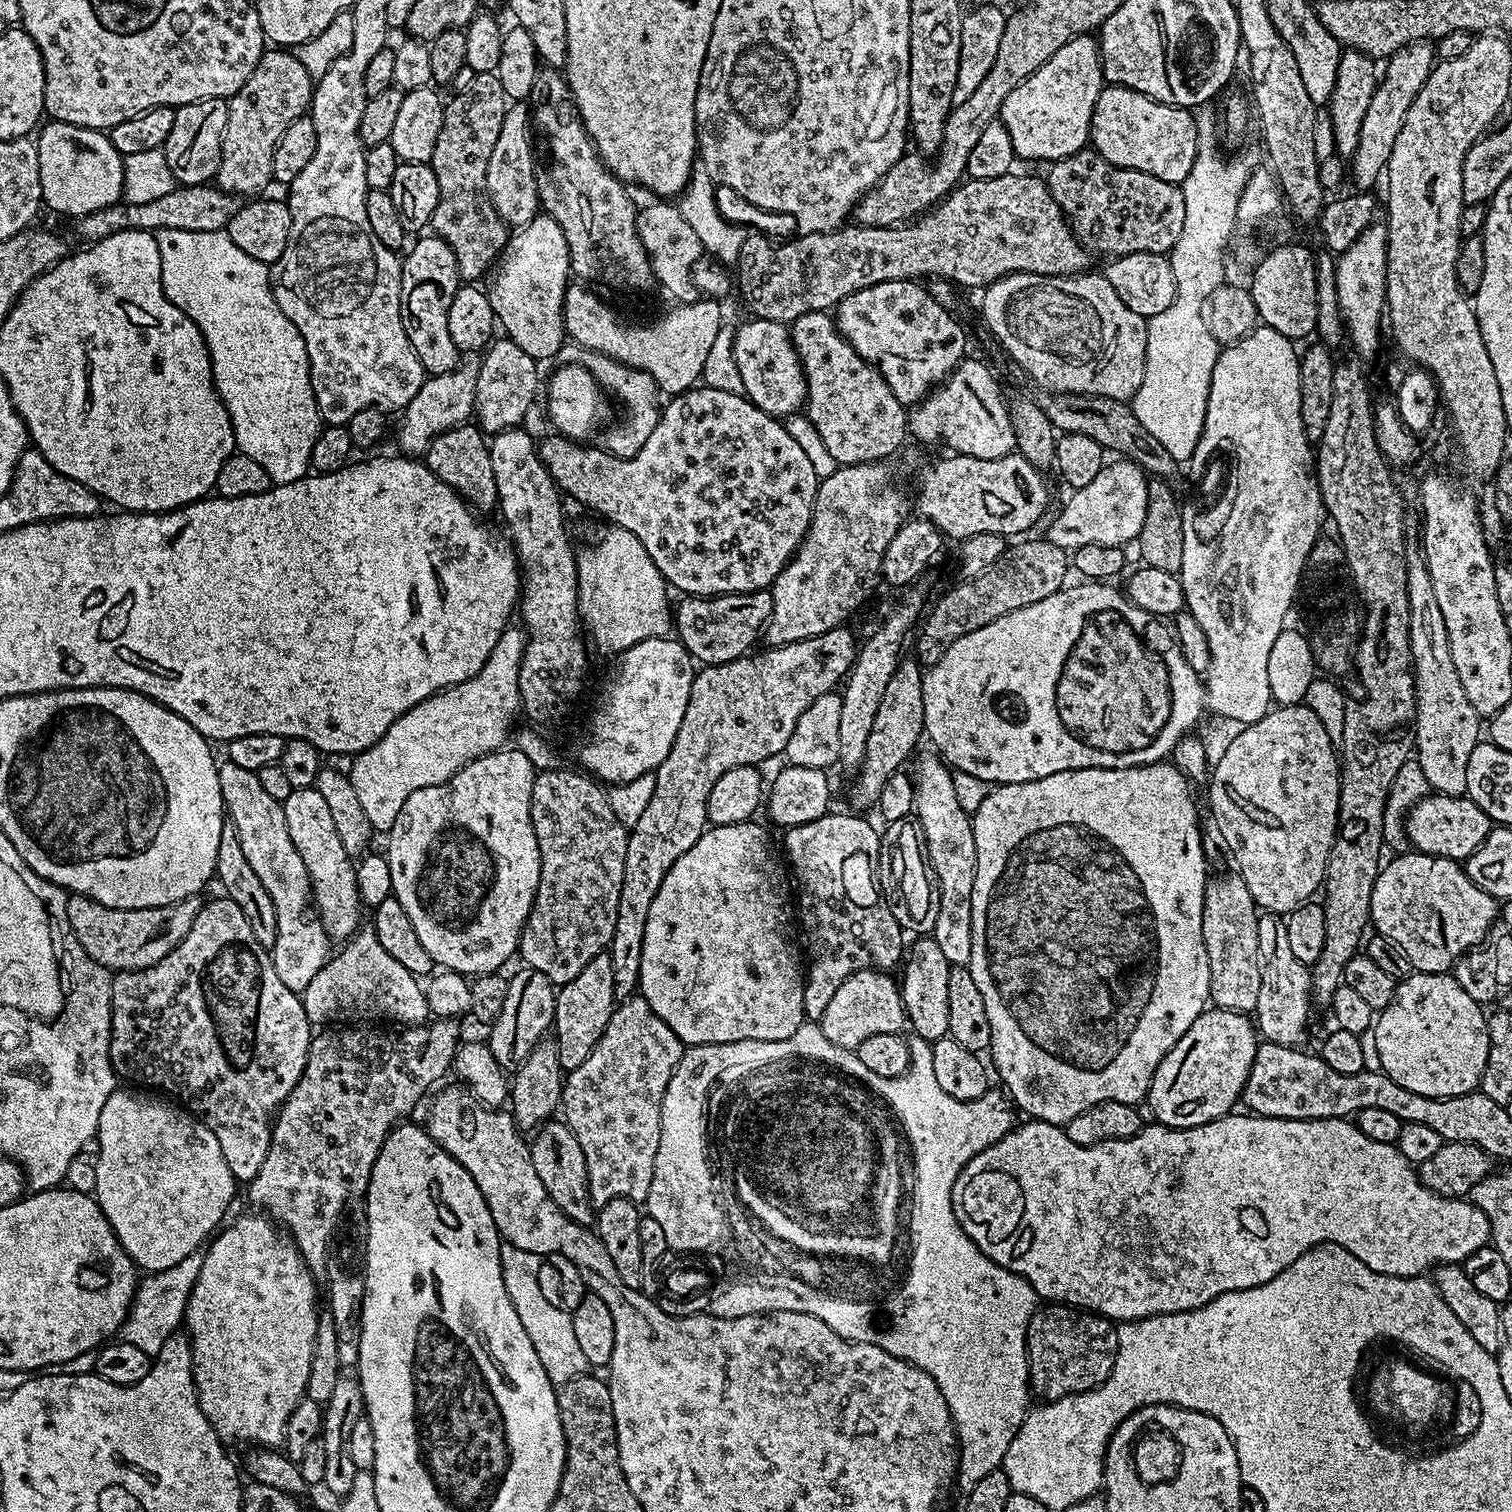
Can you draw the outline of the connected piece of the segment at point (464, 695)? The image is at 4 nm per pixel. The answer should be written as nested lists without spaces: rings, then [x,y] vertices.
[[[505,627],[500,634],[500,640],[490,650],[490,658],[482,666],[482,670],[474,678],[457,684],[423,700],[418,706],[406,710],[402,718],[374,742],[365,752],[357,752],[351,761],[352,768],[347,769],[352,779],[354,791],[358,794],[362,811],[370,818],[370,826],[380,834],[386,834],[394,826],[394,818],[398,818],[398,810],[402,810],[402,802],[414,794],[414,790],[422,790],[426,786],[438,786],[446,782],[459,768],[464,768],[471,760],[486,756],[490,752],[503,749],[509,743],[512,723],[522,712],[520,703],[520,663],[524,657],[525,633],[519,627]]]

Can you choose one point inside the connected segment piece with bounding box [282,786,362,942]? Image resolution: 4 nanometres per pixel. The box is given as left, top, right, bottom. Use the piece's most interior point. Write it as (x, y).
(335, 895)

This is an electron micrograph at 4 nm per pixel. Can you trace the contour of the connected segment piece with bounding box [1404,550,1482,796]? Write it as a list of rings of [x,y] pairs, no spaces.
[[[1408,550],[1404,560],[1408,563],[1406,590],[1410,598],[1410,650],[1416,681],[1414,756],[1420,759],[1420,772],[1433,793],[1462,796],[1466,793],[1466,766],[1470,762],[1470,750],[1474,750],[1474,746],[1482,740],[1482,717],[1476,713],[1474,706],[1470,706],[1470,698],[1466,698],[1466,690],[1462,690],[1462,682],[1458,682],[1458,670],[1454,670],[1454,658],[1450,654],[1446,634],[1446,621],[1442,619],[1442,610],[1438,606],[1424,557],[1419,551]]]

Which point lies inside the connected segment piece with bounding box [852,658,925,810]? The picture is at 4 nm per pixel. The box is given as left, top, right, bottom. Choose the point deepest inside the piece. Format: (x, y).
(900, 723)

